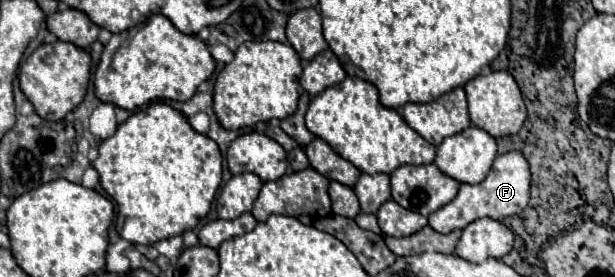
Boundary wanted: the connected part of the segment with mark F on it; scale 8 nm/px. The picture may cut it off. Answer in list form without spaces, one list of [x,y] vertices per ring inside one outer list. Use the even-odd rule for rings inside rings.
[[[510,151],[504,155],[498,155],[492,163],[492,169],[488,173],[488,177],[478,183],[478,185],[460,185],[460,191],[456,195],[454,201],[450,201],[448,205],[440,207],[438,211],[434,211],[428,221],[430,227],[438,233],[450,233],[454,229],[464,229],[466,225],[470,225],[476,219],[482,217],[490,217],[494,221],[502,221],[504,217],[512,217],[512,215],[520,215],[524,211],[524,207],[528,205],[528,195],[530,191],[530,171],[528,171],[528,163],[524,161],[522,153]]]

